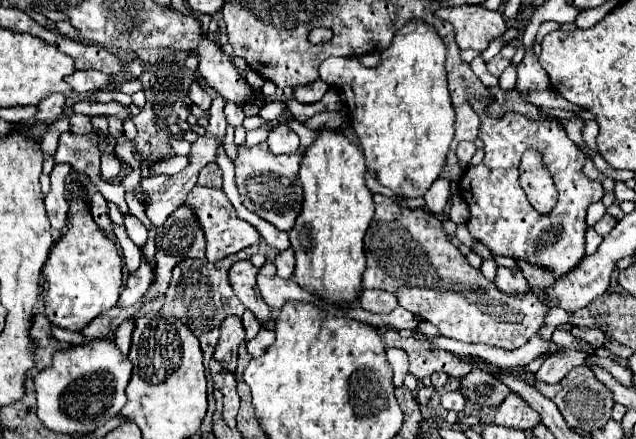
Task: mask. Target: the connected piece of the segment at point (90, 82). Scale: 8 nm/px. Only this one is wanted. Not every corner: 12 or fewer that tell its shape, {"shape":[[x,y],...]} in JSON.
{"shape":[[75,71],[67,83],[87,95],[107,89],[113,77],[99,71]]}

